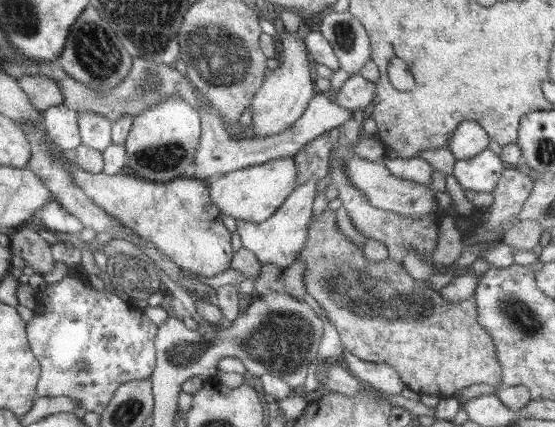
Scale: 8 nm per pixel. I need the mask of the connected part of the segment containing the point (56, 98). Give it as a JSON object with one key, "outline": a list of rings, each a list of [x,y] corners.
{"outline":[[[25,75],[18,79],[21,89],[29,96],[31,105],[34,105],[41,112],[48,107],[61,105],[64,97],[59,84],[50,77],[44,75]]]}

